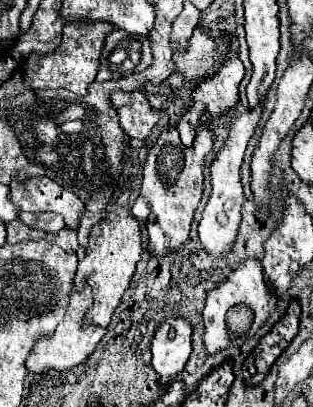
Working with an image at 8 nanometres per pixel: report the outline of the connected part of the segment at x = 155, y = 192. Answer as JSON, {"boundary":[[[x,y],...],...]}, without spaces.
{"boundary":[[[208,113],[200,117],[200,129],[196,129],[196,139],[192,147],[184,147],[178,137],[176,125],[170,125],[166,131],[160,133],[156,145],[148,151],[148,159],[144,163],[144,179],[140,195],[134,201],[132,215],[138,221],[146,221],[150,245],[154,247],[156,255],[178,249],[188,239],[192,215],[200,201],[200,179],[204,179],[202,161],[204,155],[212,149],[212,135],[206,127],[206,117]]]}

